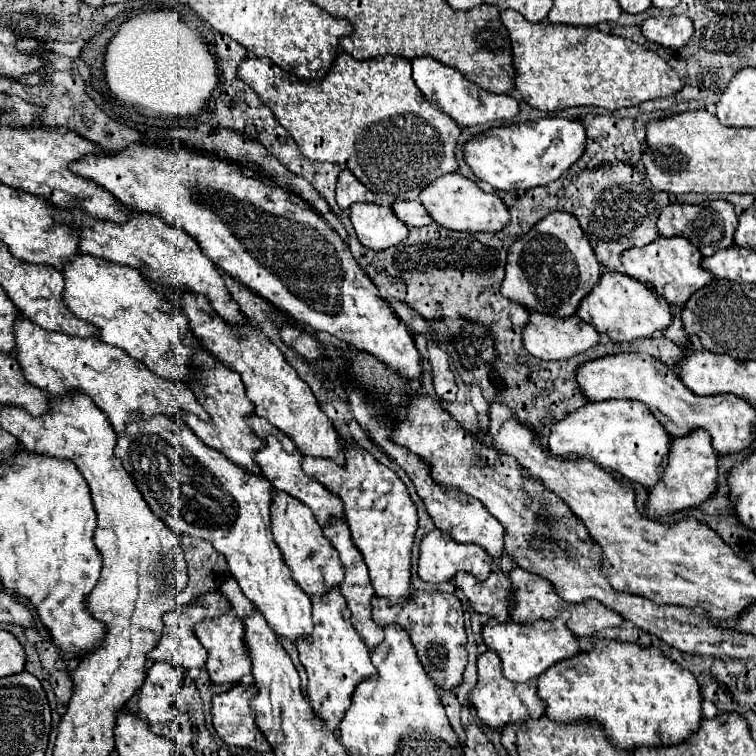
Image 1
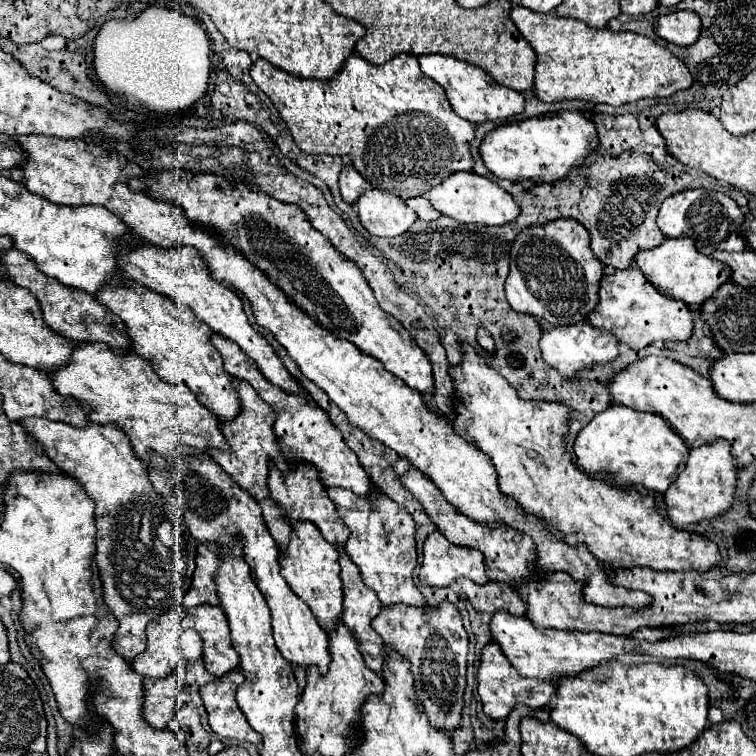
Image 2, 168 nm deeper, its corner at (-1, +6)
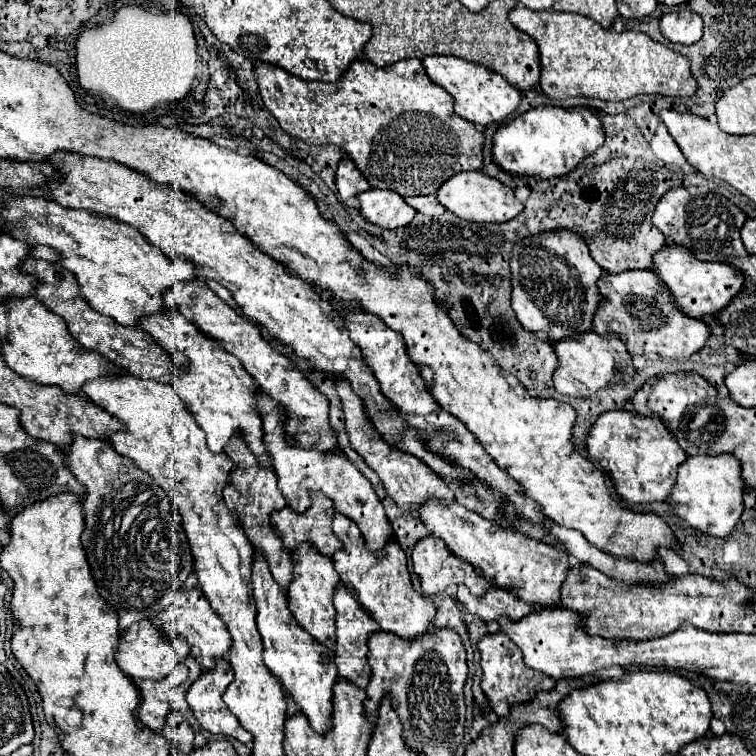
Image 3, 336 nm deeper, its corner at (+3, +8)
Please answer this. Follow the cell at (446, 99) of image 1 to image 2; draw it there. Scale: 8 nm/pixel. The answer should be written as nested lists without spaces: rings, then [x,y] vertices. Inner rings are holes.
[[[421,55],[419,63],[421,63],[421,71],[445,89],[453,111],[473,125],[479,125],[485,121],[507,119],[507,117],[523,113],[525,109],[525,99],[519,91],[499,85],[497,81],[493,81],[493,77],[489,77],[489,73],[485,73],[483,69],[471,63],[459,61],[449,55]]]

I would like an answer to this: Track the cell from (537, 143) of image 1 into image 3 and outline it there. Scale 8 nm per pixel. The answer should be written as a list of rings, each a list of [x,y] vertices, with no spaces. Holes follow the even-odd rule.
[[[535,107],[517,115],[511,123],[501,125],[493,135],[493,161],[497,167],[511,175],[553,179],[567,175],[579,161],[589,157],[603,145],[605,133],[601,121],[585,107]]]

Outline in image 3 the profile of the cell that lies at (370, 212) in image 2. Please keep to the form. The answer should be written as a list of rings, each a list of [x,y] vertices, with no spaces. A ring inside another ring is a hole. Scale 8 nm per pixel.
[[[371,189],[357,195],[359,211],[365,221],[383,227],[383,229],[399,229],[411,223],[417,211],[409,207],[401,195],[389,189]]]

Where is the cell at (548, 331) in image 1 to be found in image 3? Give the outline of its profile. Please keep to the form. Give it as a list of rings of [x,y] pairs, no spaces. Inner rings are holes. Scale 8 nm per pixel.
[[[585,331],[579,335],[579,339],[567,337],[553,343],[553,349],[557,353],[557,369],[553,373],[553,383],[561,395],[589,397],[595,391],[613,383],[631,381],[635,375],[631,355],[627,353],[625,343],[621,343],[617,335],[599,335],[595,331]]]

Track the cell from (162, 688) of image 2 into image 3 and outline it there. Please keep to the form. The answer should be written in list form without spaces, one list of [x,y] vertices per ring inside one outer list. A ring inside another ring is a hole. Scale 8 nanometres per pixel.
[[[165,679],[161,681],[137,681],[139,693],[141,693],[141,705],[139,705],[139,719],[145,727],[161,733],[167,713],[171,709],[169,705],[169,683]]]

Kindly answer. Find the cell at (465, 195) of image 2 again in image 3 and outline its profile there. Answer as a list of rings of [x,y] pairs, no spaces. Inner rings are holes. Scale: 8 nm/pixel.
[[[481,171],[457,173],[447,179],[437,191],[437,201],[457,217],[477,223],[505,223],[523,211],[523,203],[515,199],[513,189]]]

